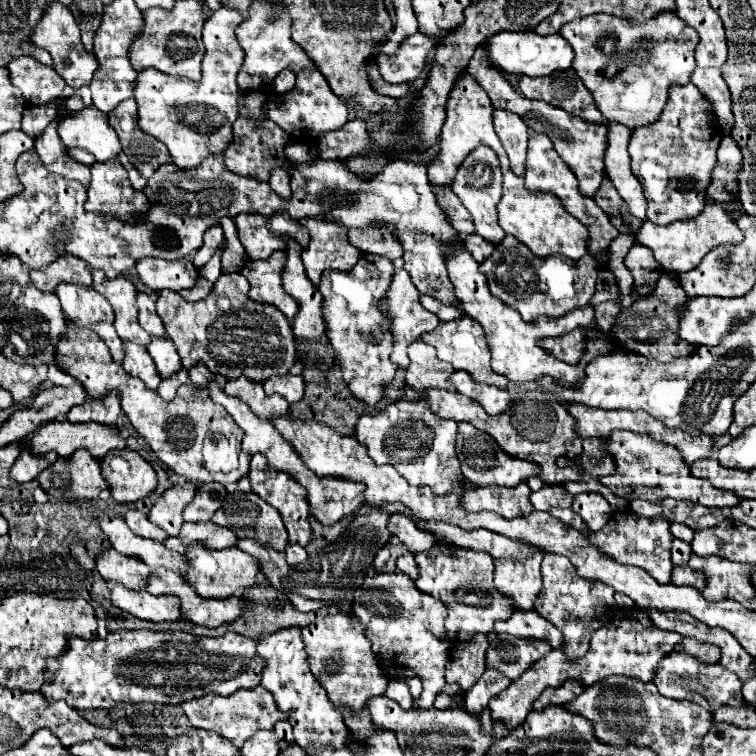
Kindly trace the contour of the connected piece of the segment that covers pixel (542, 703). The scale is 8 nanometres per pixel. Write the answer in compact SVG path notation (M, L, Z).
M568 680L558 688L546 688L534 702L534 710L544 710L550 704L566 704L572 698L576 698L576 694L580 694L580 690L584 690L584 686L580 686L580 682L576 682L576 680Z

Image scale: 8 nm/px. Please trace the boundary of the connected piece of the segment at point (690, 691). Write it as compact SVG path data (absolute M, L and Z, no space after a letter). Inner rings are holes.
M672 652L668 654L668 658L664 658L664 662L660 662L660 670L656 672L654 678L660 694L668 696L668 698L684 698L684 700L692 700L700 706L704 706L708 712L714 712L720 706L744 706L742 700L742 692L740 692L740 680L736 678L736 674L732 674L730 670L712 664L712 666L700 666L690 654L684 652Z

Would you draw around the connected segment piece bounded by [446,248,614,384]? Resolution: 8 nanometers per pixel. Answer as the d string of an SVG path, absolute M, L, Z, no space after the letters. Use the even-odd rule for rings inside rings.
M458 248L454 254L450 254L446 258L446 266L448 266L450 280L454 284L456 296L460 300L460 308L470 318L476 318L486 332L486 340L488 340L488 346L492 352L492 370L496 370L496 374L502 374L514 382L530 382L538 376L548 374L548 376L556 378L558 382L578 384L584 380L584 370L586 370L588 362L598 356L608 356L608 350L614 348L614 344L606 336L602 336L596 328L592 328L596 322L592 306L570 310L562 318L538 318L534 322L524 322L520 318L520 314L516 314L516 310L512 310L508 304L500 302L500 298L490 294L484 274L478 270L478 264L474 262L474 258L470 256L470 252L466 248ZM570 330L586 330L586 338L584 338L586 348L584 348L578 364L568 364L568 362L556 358L552 352L538 346L538 342L542 342L546 338L546 332L564 332L566 334Z

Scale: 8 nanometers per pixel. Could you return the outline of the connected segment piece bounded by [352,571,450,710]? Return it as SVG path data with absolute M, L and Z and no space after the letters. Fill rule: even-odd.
M396 571L366 576L362 588L356 590L352 612L362 622L366 638L372 642L372 652L378 658L390 660L388 664L410 668L420 678L422 694L414 700L414 708L432 708L436 694L446 686L444 670L450 650L450 642L444 634L446 606L430 594L420 592L406 574Z

